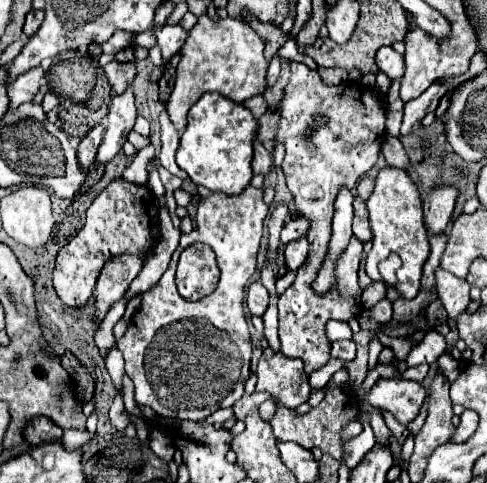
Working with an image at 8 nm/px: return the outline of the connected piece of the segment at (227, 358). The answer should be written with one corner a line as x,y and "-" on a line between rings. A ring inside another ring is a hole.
252,186
244,188
238,196
212,192
200,200
196,228
180,236
170,266
156,286
144,292
142,304
132,316
126,334
118,340
138,404
150,406
160,416
200,422
218,408
234,406
244,394
244,384
250,376
252,342
242,298
246,282
256,272
256,254
266,214
268,206
262,202
262,190
-
196,242
204,242
214,250
220,282
210,296
188,302
178,294
174,272
180,252

